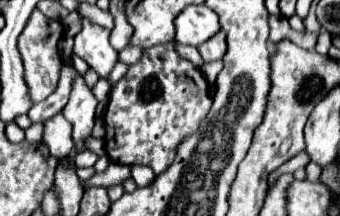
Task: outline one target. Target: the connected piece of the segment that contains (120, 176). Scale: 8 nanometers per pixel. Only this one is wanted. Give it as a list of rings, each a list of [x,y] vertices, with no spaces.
[[[110,163],[106,171],[96,173],[94,177],[90,177],[88,181],[82,183],[84,191],[86,187],[110,187],[114,183],[122,183],[130,177],[130,167],[128,165],[120,165],[120,163]]]

